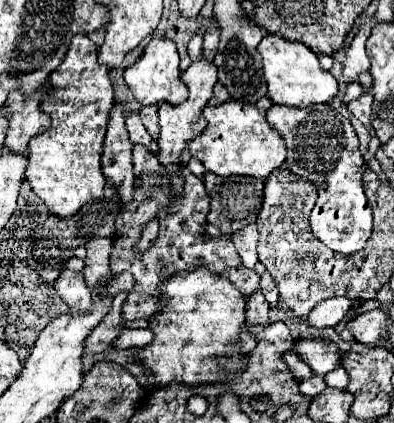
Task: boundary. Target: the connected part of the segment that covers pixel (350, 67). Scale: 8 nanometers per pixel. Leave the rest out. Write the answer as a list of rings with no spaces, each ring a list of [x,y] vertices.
[[[375,16],[367,18],[365,24],[359,28],[357,36],[353,38],[351,46],[347,48],[347,58],[345,58],[345,68],[343,68],[343,76],[347,78],[347,82],[353,82],[357,80],[357,76],[361,72],[367,72],[369,70],[369,56],[365,52],[365,40],[369,38],[371,34],[371,28],[377,24]]]

